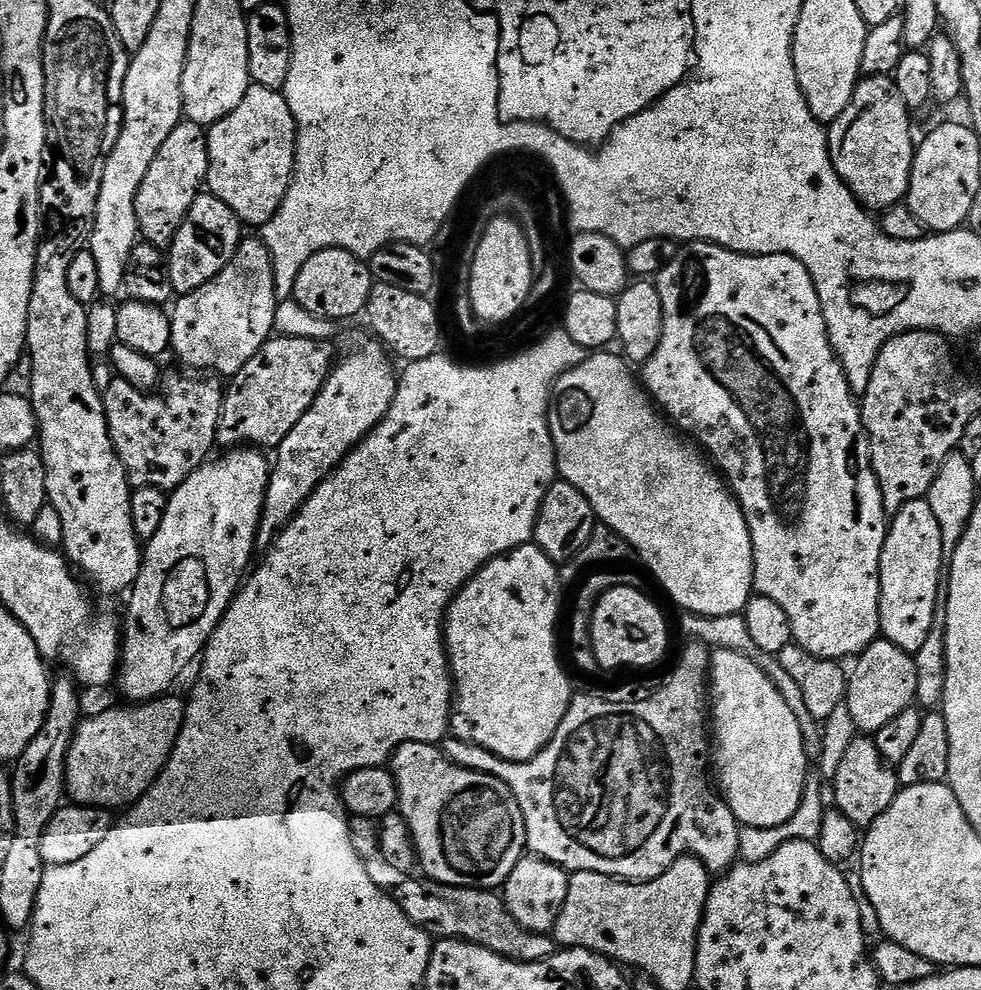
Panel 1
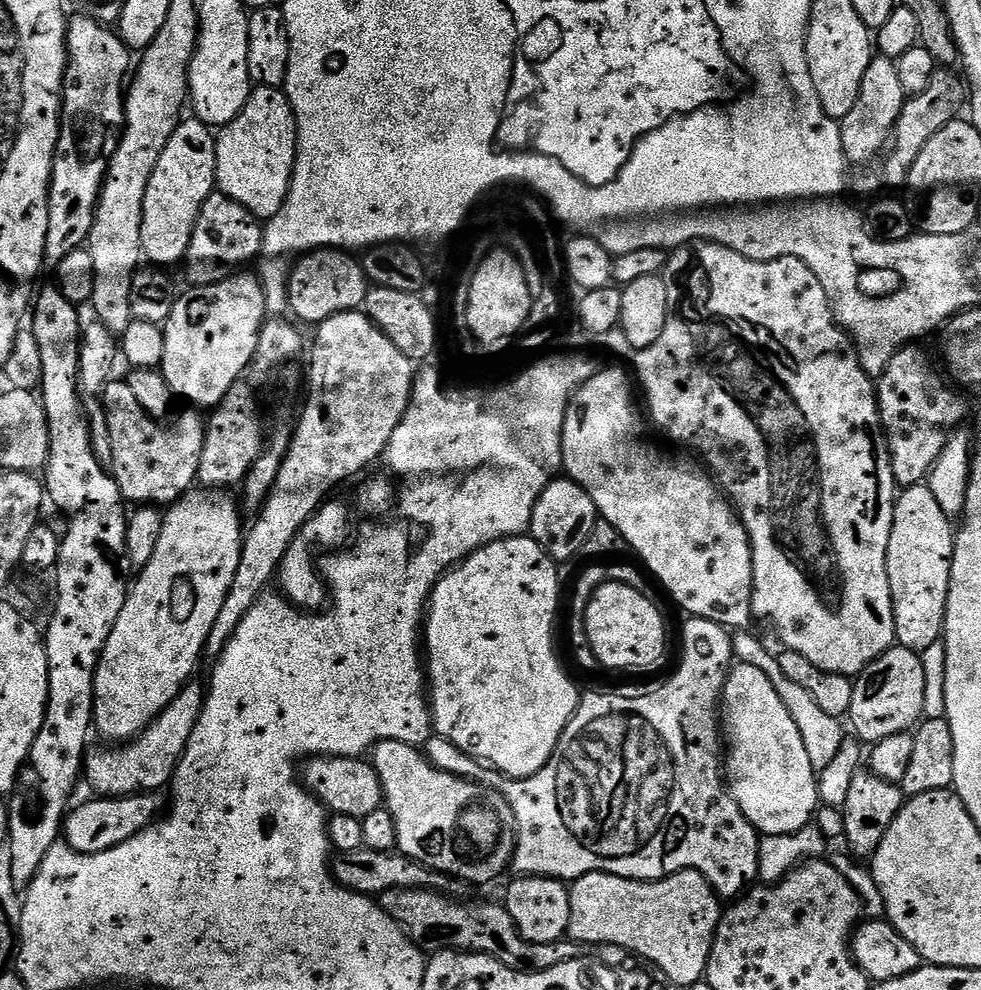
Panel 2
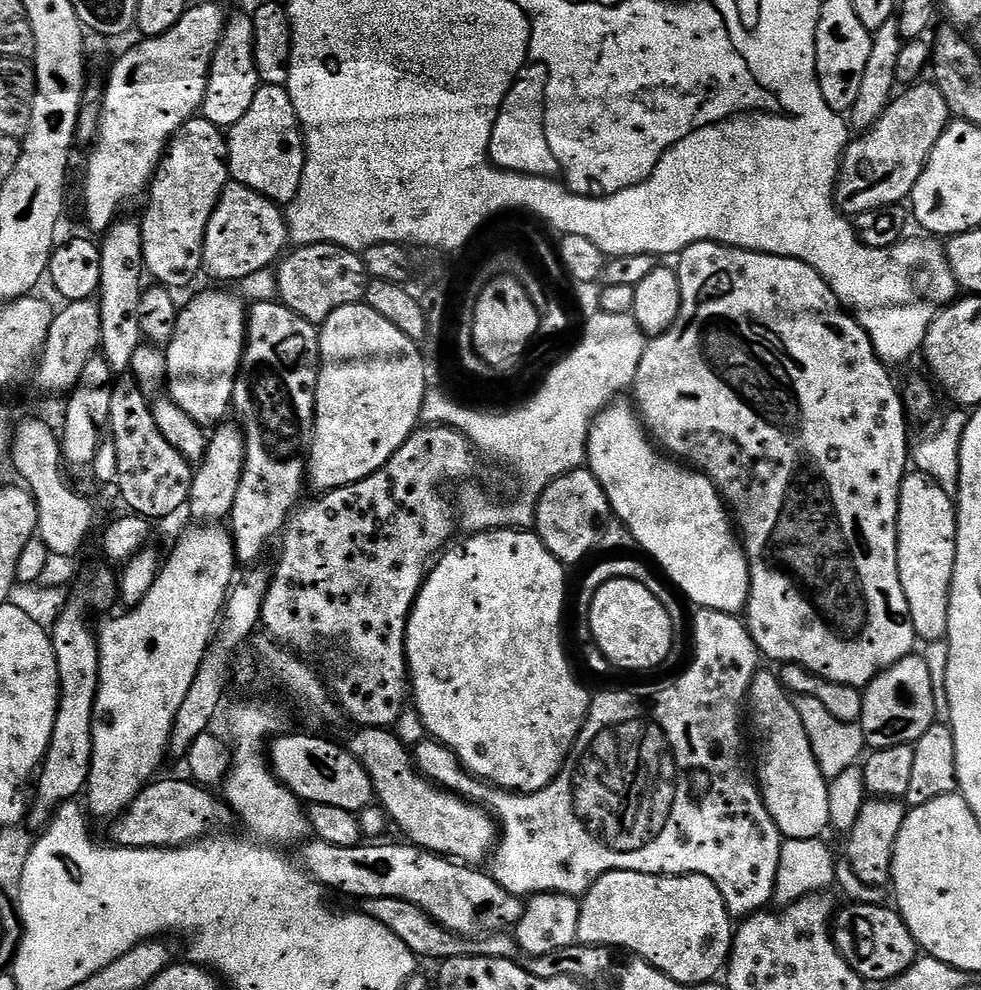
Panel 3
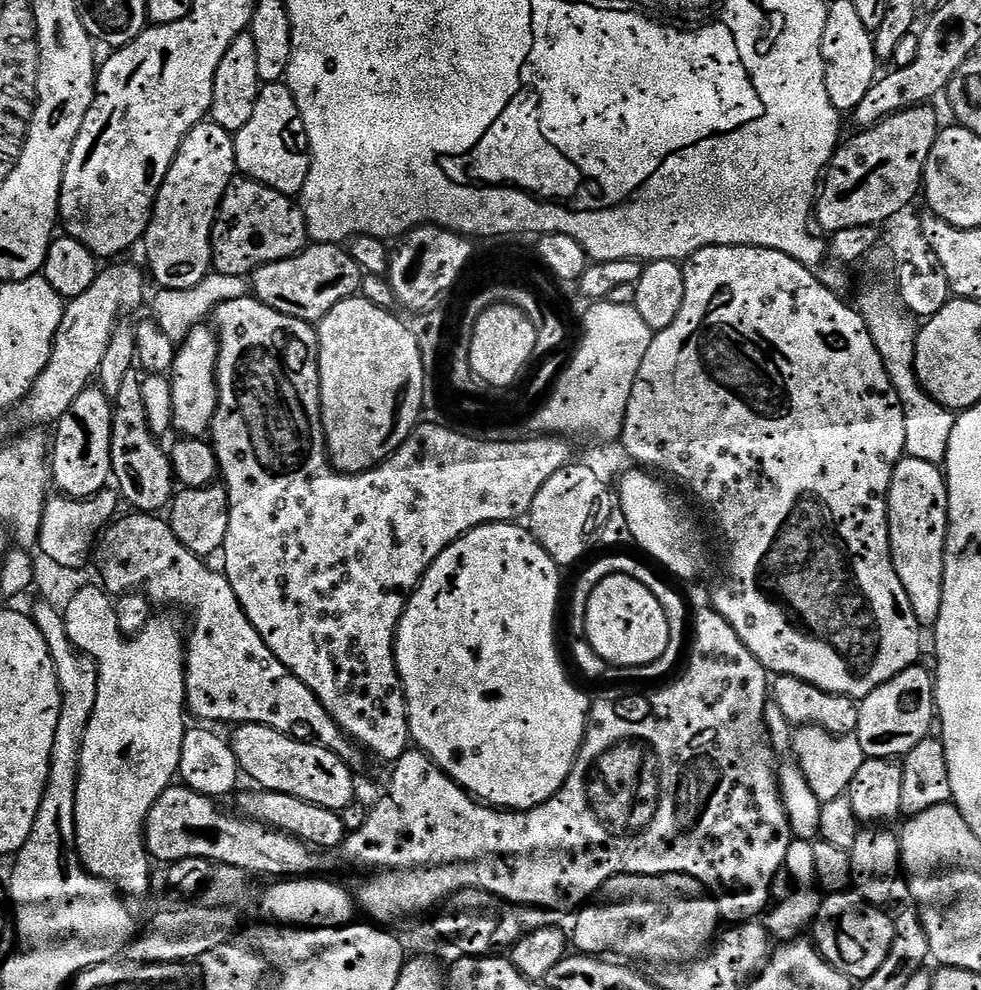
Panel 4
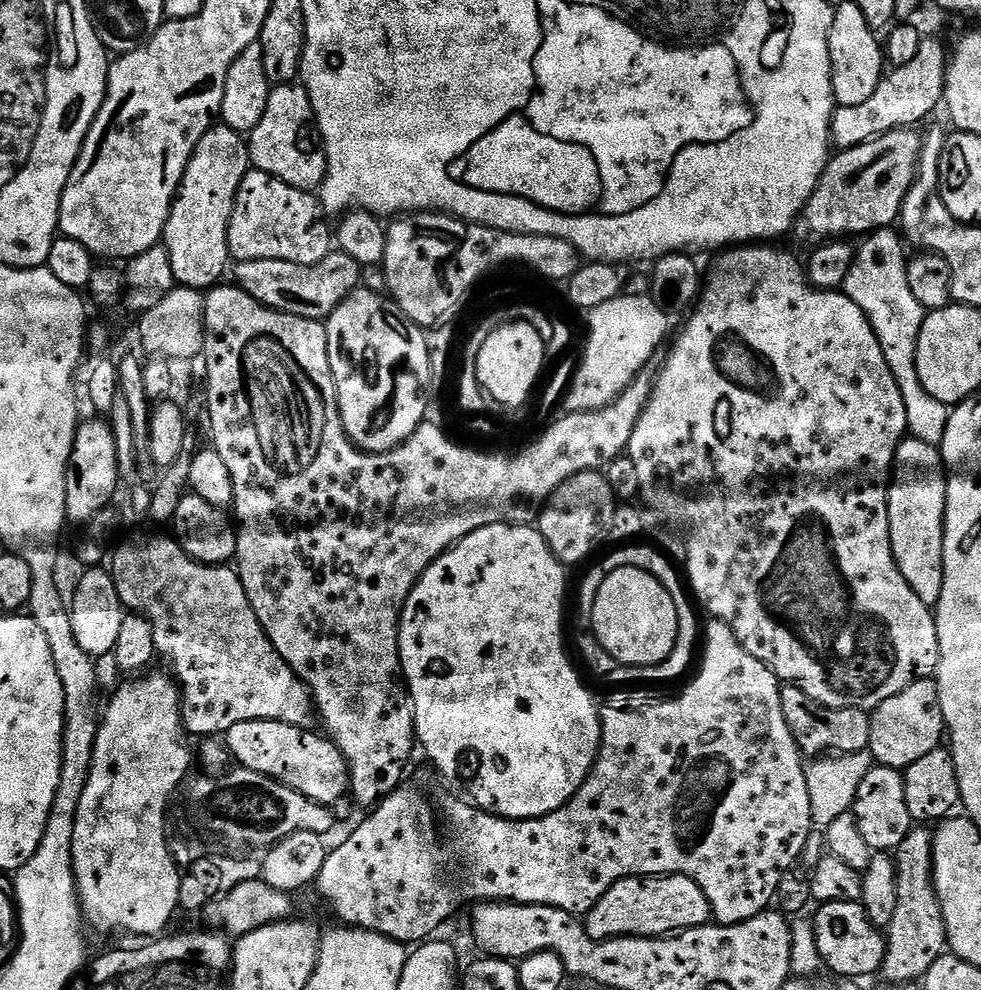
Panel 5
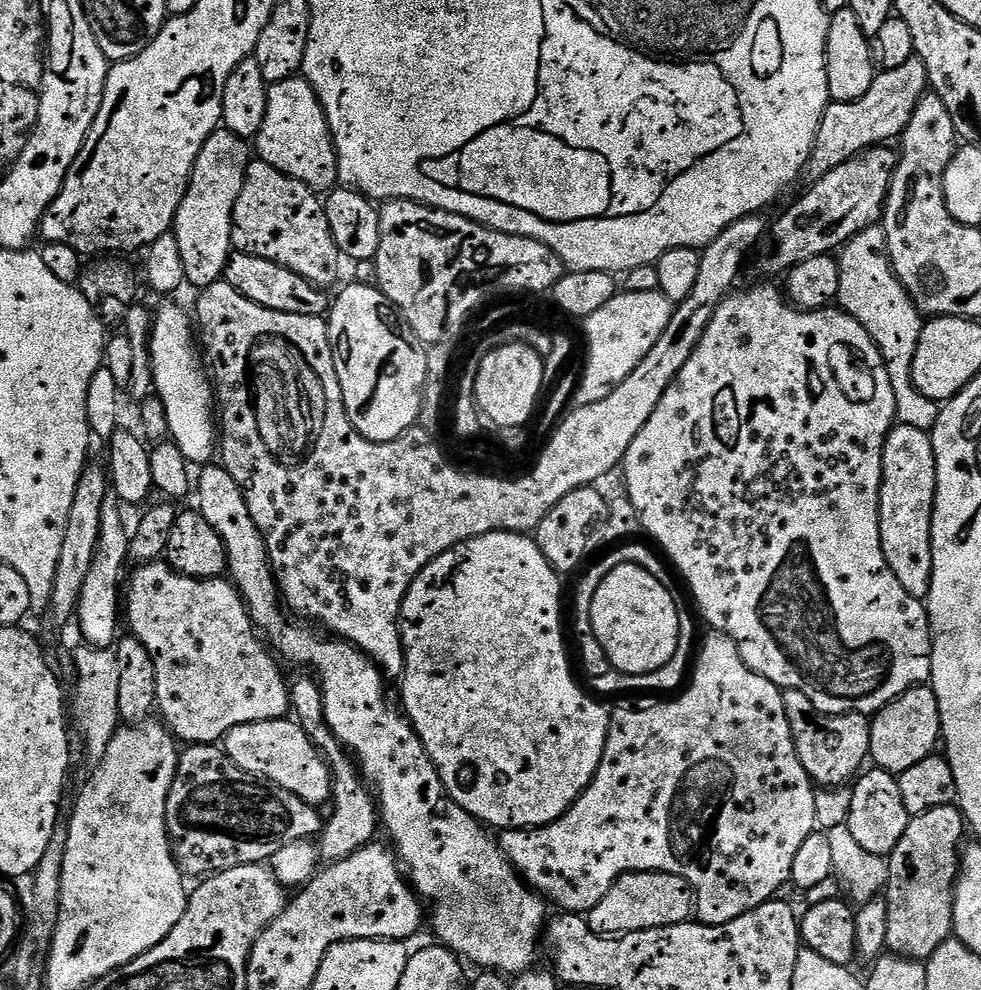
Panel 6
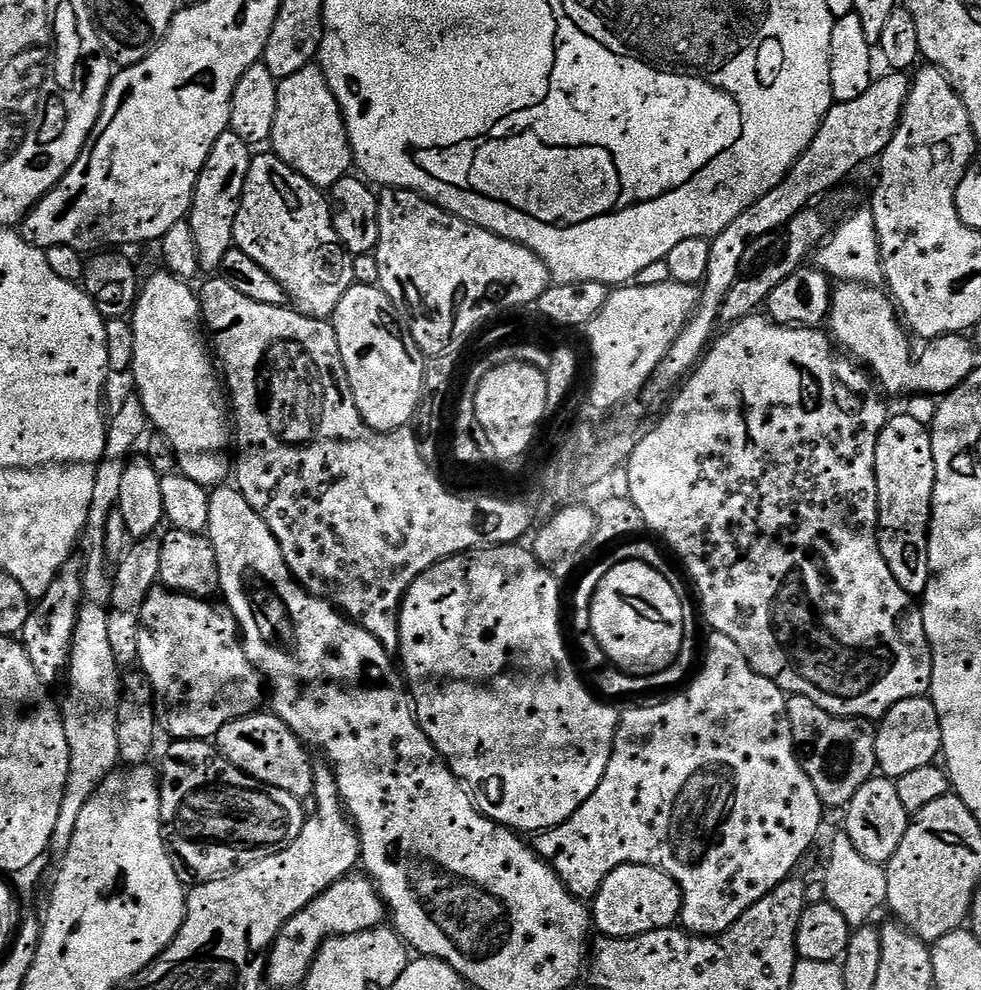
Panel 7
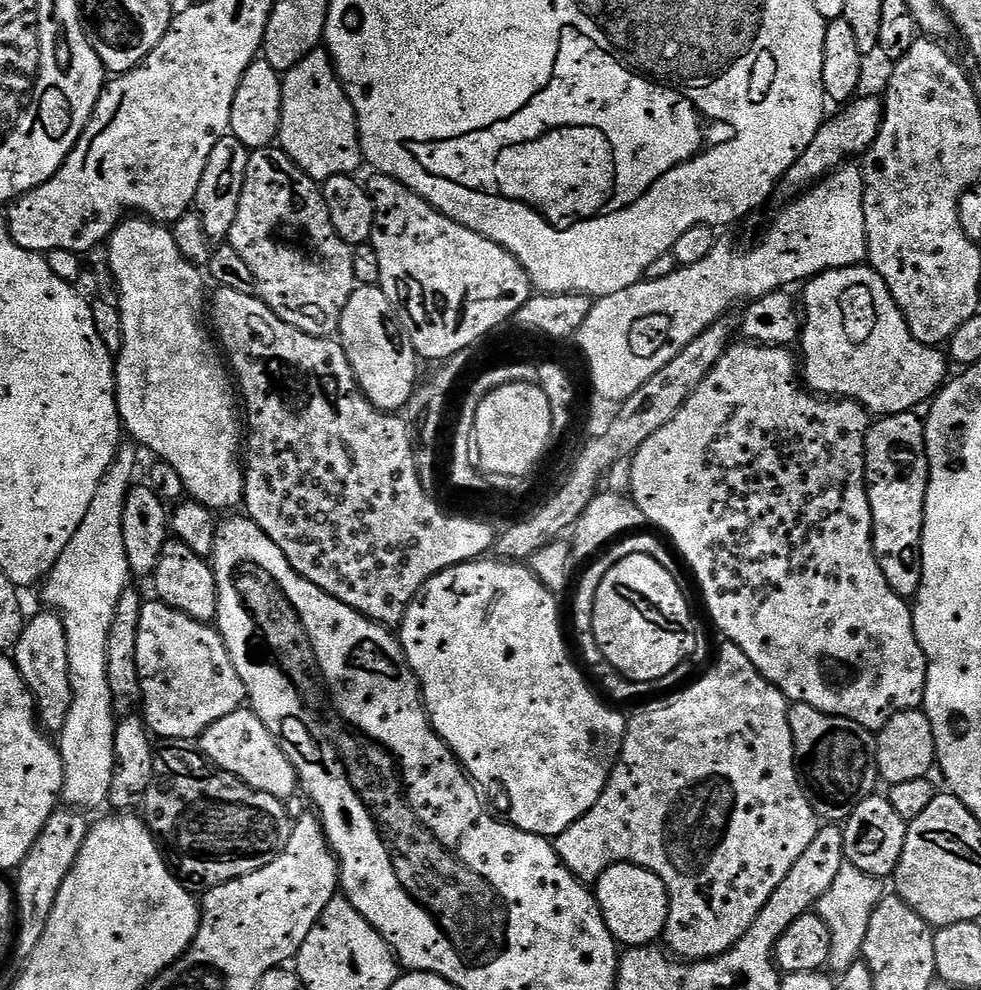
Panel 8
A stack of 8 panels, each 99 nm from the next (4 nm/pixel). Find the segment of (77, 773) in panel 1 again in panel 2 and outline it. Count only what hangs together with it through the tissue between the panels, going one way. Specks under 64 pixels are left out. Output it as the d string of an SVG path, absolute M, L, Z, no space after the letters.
M189 682L166 706L166 710L157 716L139 736L121 743L119 746L108 746L105 752L93 751L86 760L86 784L93 788L93 793L106 796L135 796L152 794L156 788L167 789L172 782L176 767L180 765L182 754L190 742L190 734L194 734L194 726L198 726L198 718L202 714L205 685Z

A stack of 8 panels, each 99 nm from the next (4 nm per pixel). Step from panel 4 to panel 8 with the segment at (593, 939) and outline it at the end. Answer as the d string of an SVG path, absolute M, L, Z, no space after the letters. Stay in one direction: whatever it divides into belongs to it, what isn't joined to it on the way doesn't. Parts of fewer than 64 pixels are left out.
M611 864L597 880L594 881L594 895L596 905L604 916L604 922L610 934L615 938L617 945L628 948L643 948L657 943L660 935L665 935L670 924L670 897L668 885L663 878L654 874L649 868L640 864Z

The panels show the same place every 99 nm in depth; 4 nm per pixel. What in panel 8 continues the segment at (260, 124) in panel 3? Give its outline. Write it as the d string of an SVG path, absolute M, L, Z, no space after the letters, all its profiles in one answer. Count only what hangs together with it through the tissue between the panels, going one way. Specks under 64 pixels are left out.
M327 51L311 52L298 66L283 73L281 86L281 120L278 129L278 144L287 156L308 175L311 180L323 182L334 175L352 176L360 168L360 128L356 125L356 111L344 93L344 85L336 75L336 66Z

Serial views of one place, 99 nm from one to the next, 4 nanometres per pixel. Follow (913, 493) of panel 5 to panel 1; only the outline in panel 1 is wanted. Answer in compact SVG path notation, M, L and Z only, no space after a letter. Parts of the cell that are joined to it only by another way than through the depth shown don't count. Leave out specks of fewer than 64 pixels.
M927 499L915 500L902 506L902 510L898 510L891 517L888 537L882 546L880 559L880 630L883 639L889 640L903 652L914 654L922 650L934 626L938 605L942 600L942 581L945 576L946 553L942 542L942 529L938 527L938 518L934 518L934 510L930 510Z

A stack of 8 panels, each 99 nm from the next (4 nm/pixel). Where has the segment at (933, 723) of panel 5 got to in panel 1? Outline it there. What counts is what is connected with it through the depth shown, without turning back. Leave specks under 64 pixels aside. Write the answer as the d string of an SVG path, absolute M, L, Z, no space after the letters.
M878 638L866 651L860 653L855 664L856 669L851 669L848 677L846 703L850 710L850 718L854 718L861 733L874 734L882 730L882 726L894 722L898 714L916 704L918 670L913 653L903 652L889 640Z

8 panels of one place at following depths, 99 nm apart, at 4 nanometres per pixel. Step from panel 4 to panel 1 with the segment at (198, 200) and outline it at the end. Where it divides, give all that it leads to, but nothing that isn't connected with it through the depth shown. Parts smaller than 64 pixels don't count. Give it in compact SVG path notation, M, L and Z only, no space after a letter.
M187 118L181 119L180 125L170 130L170 138L162 142L162 150L158 150L158 158L154 158L138 190L136 213L140 236L155 248L167 249L182 226L190 206L194 206L194 198L205 187L207 178L208 134L205 125L195 124Z

